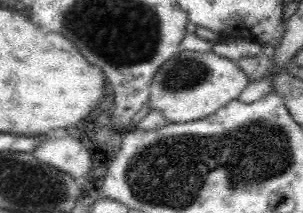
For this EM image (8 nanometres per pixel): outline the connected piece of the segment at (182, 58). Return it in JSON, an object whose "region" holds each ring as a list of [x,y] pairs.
{"region":[[[179,51],[152,77],[149,108],[160,111],[168,124],[198,121],[237,99],[248,84],[248,76],[234,60],[208,51]]]}

